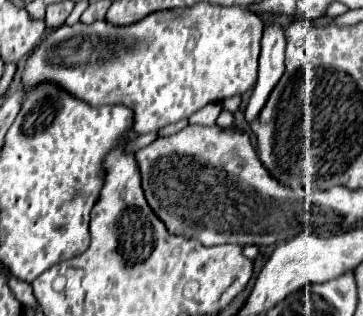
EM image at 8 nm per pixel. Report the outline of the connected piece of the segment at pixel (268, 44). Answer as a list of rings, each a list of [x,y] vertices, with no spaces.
[[[270,22],[264,26],[262,36],[262,54],[260,54],[260,70],[258,70],[258,82],[254,86],[250,104],[246,108],[246,120],[252,122],[260,108],[264,106],[268,94],[280,80],[284,72],[284,50],[286,50],[286,36],[284,28],[276,22]]]

